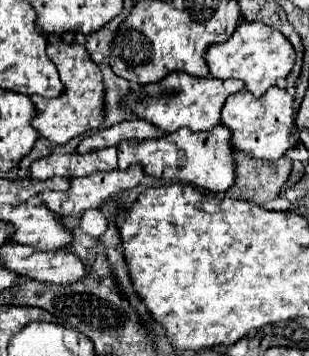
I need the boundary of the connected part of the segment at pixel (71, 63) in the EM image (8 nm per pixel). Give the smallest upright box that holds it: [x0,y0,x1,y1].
[31,43,105,143]

